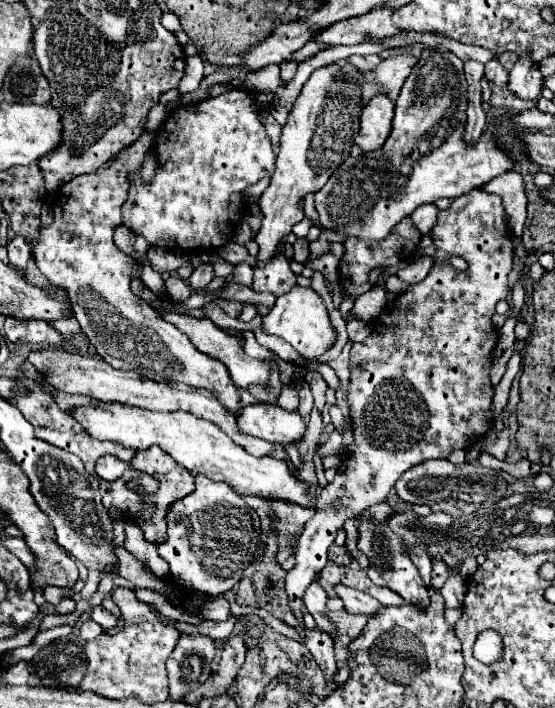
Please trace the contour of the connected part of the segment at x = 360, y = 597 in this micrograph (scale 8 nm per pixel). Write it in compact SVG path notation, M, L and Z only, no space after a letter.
M335 584L335 592L343 600L345 608L349 608L349 612L363 612L363 614L377 614L379 612L379 602L375 602L375 598L371 598L365 592L359 592L355 588L347 588L343 584Z

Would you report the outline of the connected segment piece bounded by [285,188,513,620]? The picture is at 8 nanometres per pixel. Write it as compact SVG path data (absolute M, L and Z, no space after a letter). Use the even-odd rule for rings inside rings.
M473 188L471 192L455 198L451 202L451 206L447 210L441 210L439 212L439 220L435 224L435 228L431 230L431 236L433 236L433 242L437 246L437 252L435 252L435 266L431 268L429 276L419 282L419 284L413 284L407 288L407 292L399 294L393 302L387 302L387 306L383 308L381 316L371 322L371 334L363 340L363 342L357 342L353 344L351 348L351 382L349 382L349 392L347 392L347 400L349 400L349 408L351 408L351 420L353 420L353 444L349 446L349 454L345 458L345 468L341 472L337 472L335 480L329 482L321 494L317 496L317 512L315 516L305 524L305 530L303 534L299 536L297 540L297 550L295 550L295 566L291 570L287 570L285 574L285 592L287 592L287 600L289 600L289 608L291 612L295 614L297 620L303 620L305 616L305 604L303 604L303 594L305 590L311 586L311 582L317 578L317 572L325 566L327 562L327 550L333 546L335 542L335 534L337 530L341 528L341 524L347 520L347 518L353 518L357 514L361 514L365 508L369 506L375 506L379 502L385 500L385 496L389 494L389 490L395 488L395 482L401 478L401 474L405 474L407 470L411 470L413 466L429 460L429 458L447 458L451 450L457 450L457 448L471 448L475 444L475 440L479 440L483 434L487 434L491 428L493 428L493 412L491 412L491 402L493 402L493 386L491 386L491 380L489 380L489 370L491 370L491 352L497 344L497 332L493 330L493 324L491 324L491 316L495 314L495 306L499 300L507 300L509 292L511 292L511 286L509 286L509 280L507 280L507 274L513 266L513 248L511 248L511 234L509 234L509 228L507 228L507 220L505 220L505 210L503 210L503 202L501 202L501 196L497 194L489 194L485 192L483 188ZM451 254L457 254L457 256L463 256L469 264L469 268L465 272L459 272L455 270L453 266L447 264L447 258ZM361 360L367 360L365 364L365 370L359 368ZM339 498L343 504L339 510L333 510L331 508L331 502Z

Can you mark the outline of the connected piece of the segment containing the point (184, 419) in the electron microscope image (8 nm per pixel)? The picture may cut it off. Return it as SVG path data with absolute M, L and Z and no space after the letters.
M117 402L97 404L97 406L81 406L75 408L73 414L83 422L83 428L99 440L115 440L125 444L127 448L147 450L151 444L161 446L167 454L175 458L181 466L185 466L193 476L203 474L211 480L225 482L237 490L241 496L259 496L265 500L289 500L299 506L309 506L309 482L301 480L297 472L289 468L285 460L277 460L273 456L253 456L243 446L235 444L223 430L219 430L213 422L195 418L187 412L149 412L133 406L123 406Z

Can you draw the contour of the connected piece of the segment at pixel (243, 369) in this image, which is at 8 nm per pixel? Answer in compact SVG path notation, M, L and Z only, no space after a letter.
M161 312L161 316L167 318L167 322L175 324L183 334L187 334L187 336L191 338L191 342L193 342L201 352L211 354L213 358L219 358L219 360L227 366L227 370L229 370L229 374L231 374L235 386L239 386L239 388L249 388L251 384L263 384L263 382L267 382L267 374L269 374L267 364L261 364L259 360L247 356L247 354L243 352L243 340L241 340L239 336L231 336L231 334L223 332L223 330L217 328L209 318L193 318L193 316L189 316L189 314L179 314L179 312Z

